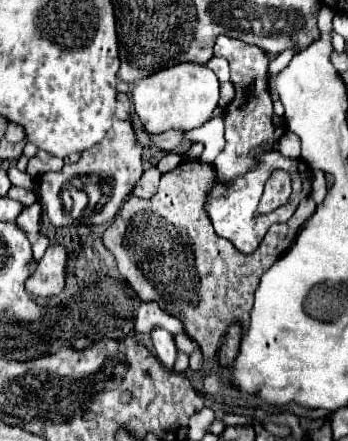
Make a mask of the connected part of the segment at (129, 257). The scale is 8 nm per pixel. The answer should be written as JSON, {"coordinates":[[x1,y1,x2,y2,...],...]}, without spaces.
{"coordinates":[[184,159,176,169,162,175,158,193,152,199,130,197,104,231,104,245,114,253,122,277,128,279,144,303,156,301,162,309,178,317,202,353,210,353,204,355,206,359,218,355,230,325,240,323,242,335,248,331,254,291,262,273,272,267,278,255,290,249,298,229,316,209,312,197,302,199,296,213,286,223,272,225,256,253,246,255,214,231,206,211,214,183,216,171,210,163]]}

